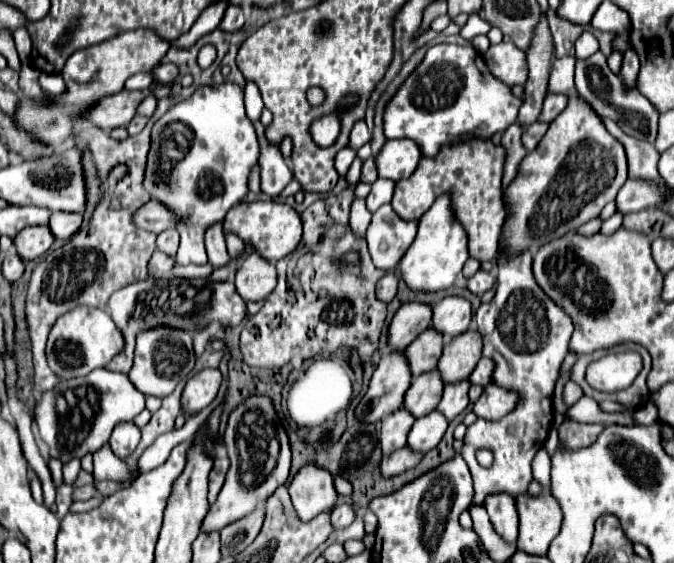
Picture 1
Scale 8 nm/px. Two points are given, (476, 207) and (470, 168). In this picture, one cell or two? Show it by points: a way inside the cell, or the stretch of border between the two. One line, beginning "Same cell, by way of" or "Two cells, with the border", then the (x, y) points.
Same cell, by way of (477, 206)

